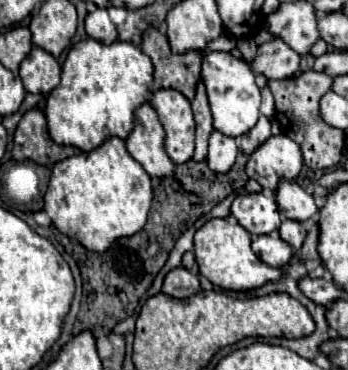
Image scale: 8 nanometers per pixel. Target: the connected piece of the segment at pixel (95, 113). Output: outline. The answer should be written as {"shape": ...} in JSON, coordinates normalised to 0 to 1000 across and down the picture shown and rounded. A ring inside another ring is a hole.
{"shape":[[[267,103],[221,114],[187,157],[170,232],[135,265],[129,314],[147,378],[239,411],[284,400],[319,368],[365,378],[388,346],[388,297],[434,270],[434,222],[434,157],[376,114],[290,119]]]}

